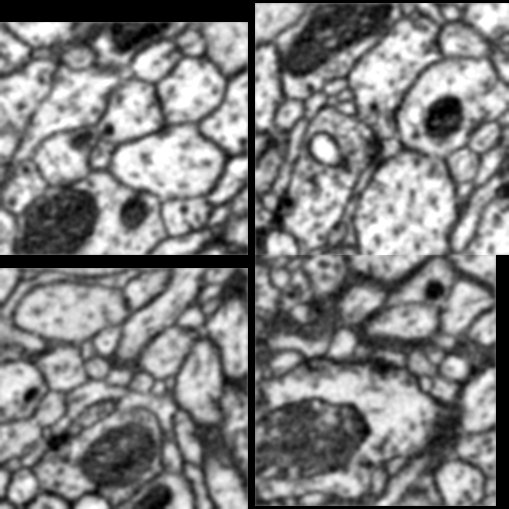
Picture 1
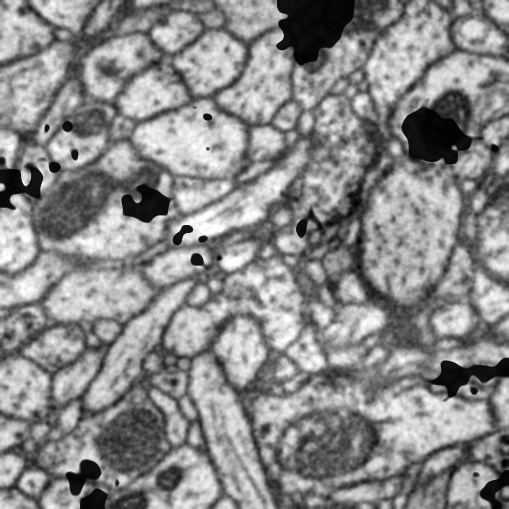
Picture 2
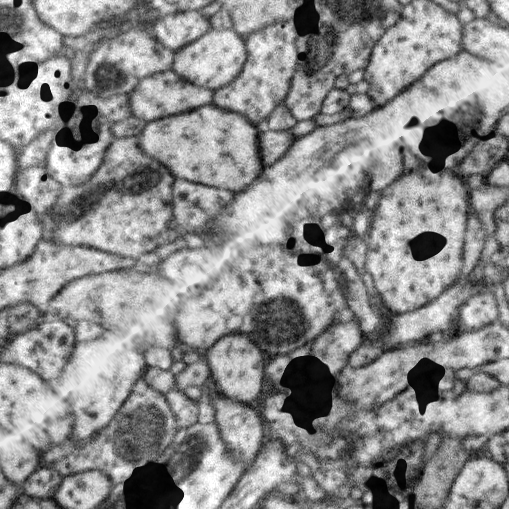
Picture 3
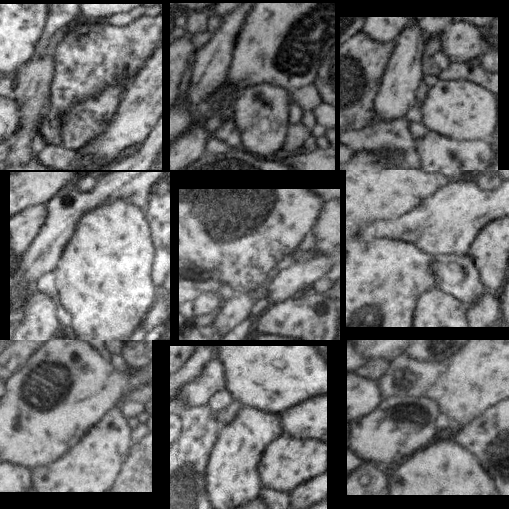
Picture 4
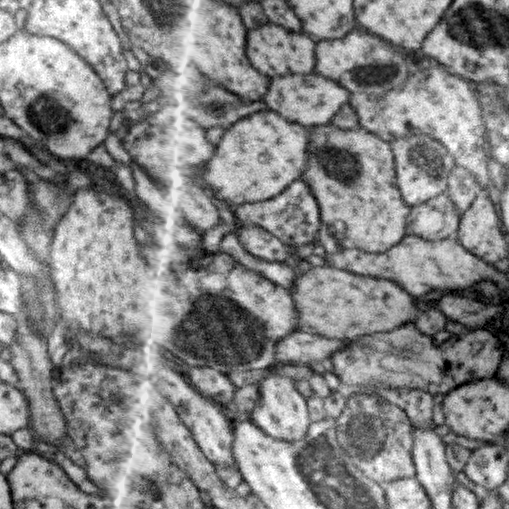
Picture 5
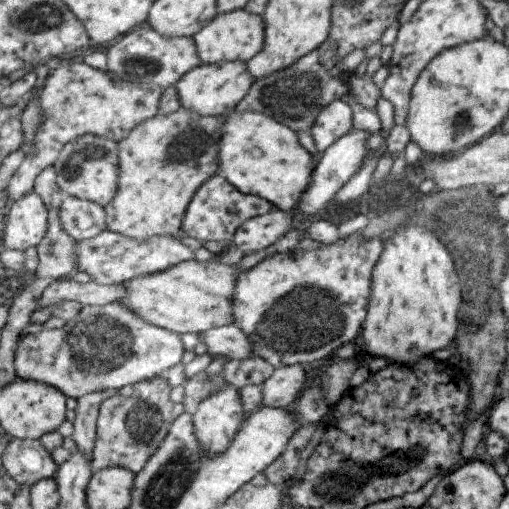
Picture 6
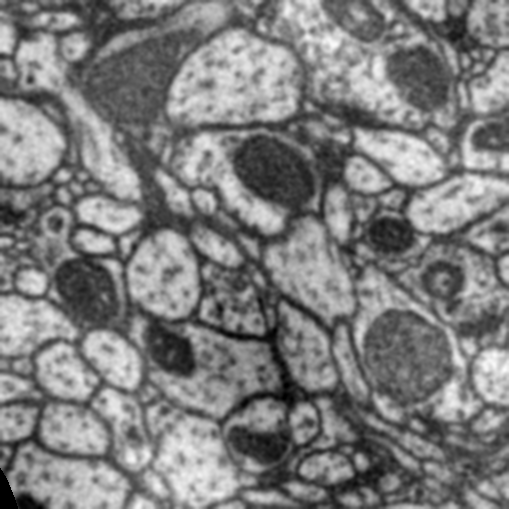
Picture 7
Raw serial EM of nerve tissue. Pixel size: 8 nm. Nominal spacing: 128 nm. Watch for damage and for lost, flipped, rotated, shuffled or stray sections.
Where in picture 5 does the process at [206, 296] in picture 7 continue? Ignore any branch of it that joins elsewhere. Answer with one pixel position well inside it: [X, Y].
[292, 217]

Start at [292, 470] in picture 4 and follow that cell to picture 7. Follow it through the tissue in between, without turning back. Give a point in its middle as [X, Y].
[62, 370]

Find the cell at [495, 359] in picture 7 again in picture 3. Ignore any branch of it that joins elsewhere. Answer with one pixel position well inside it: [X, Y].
[19, 399]

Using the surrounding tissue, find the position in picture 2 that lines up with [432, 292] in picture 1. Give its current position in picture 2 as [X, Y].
[445, 295]

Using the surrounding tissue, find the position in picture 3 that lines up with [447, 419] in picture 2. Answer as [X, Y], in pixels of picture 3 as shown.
[453, 415]

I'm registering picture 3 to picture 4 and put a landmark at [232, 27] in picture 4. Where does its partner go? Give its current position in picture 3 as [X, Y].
[258, 481]

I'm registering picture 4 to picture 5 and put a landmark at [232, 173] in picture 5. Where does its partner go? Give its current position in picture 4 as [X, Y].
[230, 352]

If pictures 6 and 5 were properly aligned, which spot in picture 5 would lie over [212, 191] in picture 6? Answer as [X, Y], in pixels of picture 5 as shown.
[295, 199]

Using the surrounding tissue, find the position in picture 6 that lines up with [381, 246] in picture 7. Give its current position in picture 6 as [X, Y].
[204, 371]

